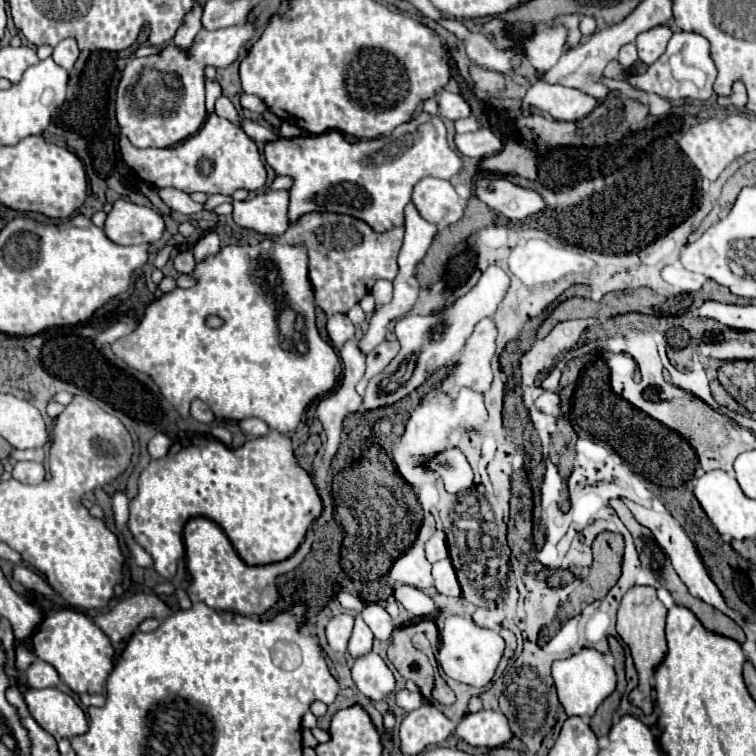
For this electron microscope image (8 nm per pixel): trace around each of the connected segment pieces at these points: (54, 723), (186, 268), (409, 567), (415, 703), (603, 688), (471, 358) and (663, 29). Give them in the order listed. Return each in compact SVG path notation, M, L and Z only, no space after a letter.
M28 689L24 699L34 721L56 741L86 733L88 723L84 711L70 695L62 693L60 689Z
M180 251L174 259L174 267L178 273L192 273L196 263L194 263L194 257L192 257L192 251Z
M414 543L414 547L410 547L410 551L406 551L406 555L402 555L402 559L392 565L388 577L418 589L432 587L434 579L430 575L430 563L424 557L424 545Z
M402 689L402 691L396 693L396 703L398 703L398 707L402 707L406 711L414 711L414 709L418 709L422 705L422 695L412 693L408 689Z
M580 649L578 653L574 653L568 659L560 659L552 664L552 678L556 691L558 691L558 699L562 703L562 707L566 709L568 715L578 715L578 717L592 717L594 711L598 709L598 705L616 689L616 673L614 667L610 665L610 661L596 649Z
M482 319L470 339L464 345L462 355L452 361L448 367L448 377L442 381L438 391L454 397L458 389L468 387L476 393L486 393L492 385L492 371L490 371L490 357L496 349L496 327L492 319Z
M658 25L658 27L652 27L650 31L640 33L636 37L640 61L644 61L646 65L654 63L666 51L670 37L672 37L672 29L668 25Z

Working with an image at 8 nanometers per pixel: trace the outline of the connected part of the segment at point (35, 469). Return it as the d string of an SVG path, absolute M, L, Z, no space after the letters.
M18 461L18 463L14 465L12 477L18 479L20 483L26 483L26 485L38 485L38 483L44 481L46 471L44 471L42 463L34 463L34 461Z

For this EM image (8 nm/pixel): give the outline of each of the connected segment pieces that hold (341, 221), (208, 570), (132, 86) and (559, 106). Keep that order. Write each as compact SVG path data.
M308 213L304 217L298 219L296 225L290 225L288 231L282 235L282 241L288 245L298 245L304 243L306 251L308 251L308 277L314 289L314 299L318 303L318 307L322 307L322 311L330 317L336 313L348 313L364 295L370 293L372 285L378 279L388 279L392 281L396 277L398 265L396 265L396 257L402 245L402 237L404 237L404 227L386 231L386 233L374 233L366 223L362 223L360 219L348 217L348 215L334 215L334 213Z
M194 517L186 523L184 545L191 575L187 593L193 603L201 601L212 609L234 611L242 615L262 615L276 603L278 589L274 581L278 575L282 575L282 563L262 567L246 565L234 551L226 533L206 517Z
M250 23L244 25L232 25L226 29L216 29L216 31L206 31L202 29L192 45L188 49L180 49L178 45L166 45L158 55L148 55L148 57L136 57L132 59L126 69L122 71L122 77L116 87L116 119L120 125L122 135L128 137L128 141L136 149L146 149L146 147L172 147L190 133L196 133L202 123L206 121L206 111L204 111L204 69L208 65L212 67L226 67L232 61L236 61L240 49L248 45L256 37L256 31Z
M536 81L526 91L524 103L550 113L558 121L578 121L598 105L592 95L586 95L576 87L562 87L546 81Z

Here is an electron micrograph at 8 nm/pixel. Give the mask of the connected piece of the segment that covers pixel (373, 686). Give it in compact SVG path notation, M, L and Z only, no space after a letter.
M368 653L354 661L352 679L372 701L384 701L394 691L394 675L384 659L376 653Z

